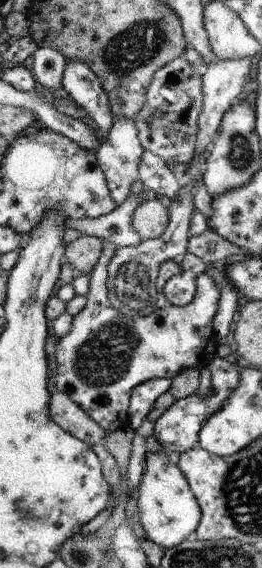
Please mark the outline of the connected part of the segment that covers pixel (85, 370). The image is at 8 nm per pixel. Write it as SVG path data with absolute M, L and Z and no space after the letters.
M104 240L105 252L91 275L91 292L86 307L75 315L71 334L58 341L56 358L57 391L69 394L108 432L128 428L131 390L154 378L173 379L186 368L205 368L217 356L207 350L213 332L213 318L221 300L221 290L212 275L199 274L194 298L185 306L173 306L165 298L163 286L169 278L182 271L176 260L167 260L160 266L155 310L143 318L120 316L109 296L110 264L117 254L117 244Z

